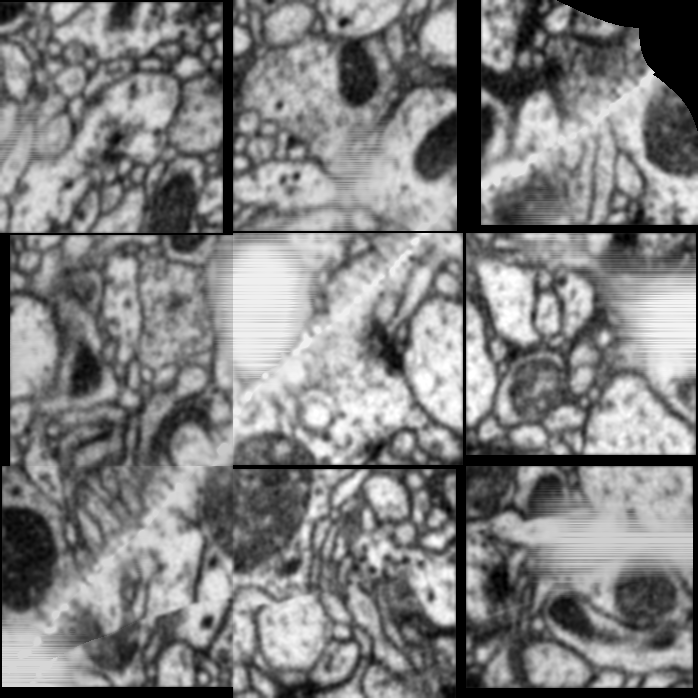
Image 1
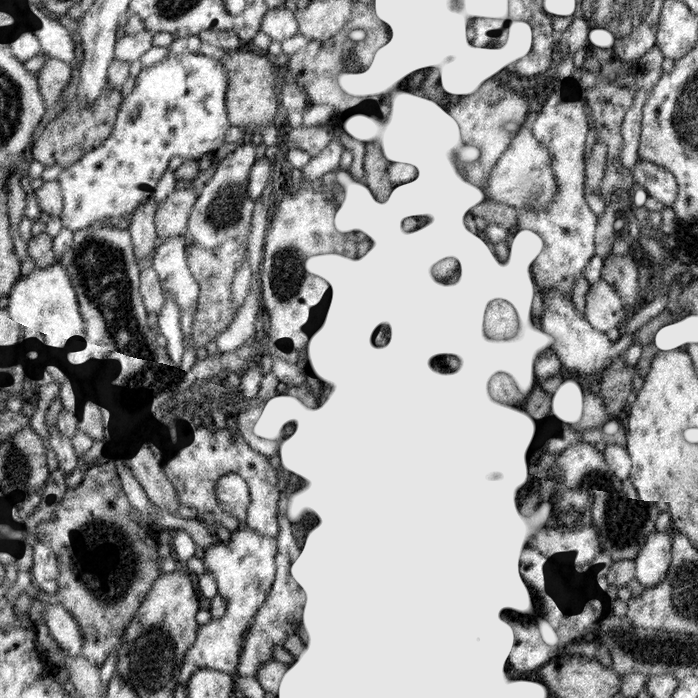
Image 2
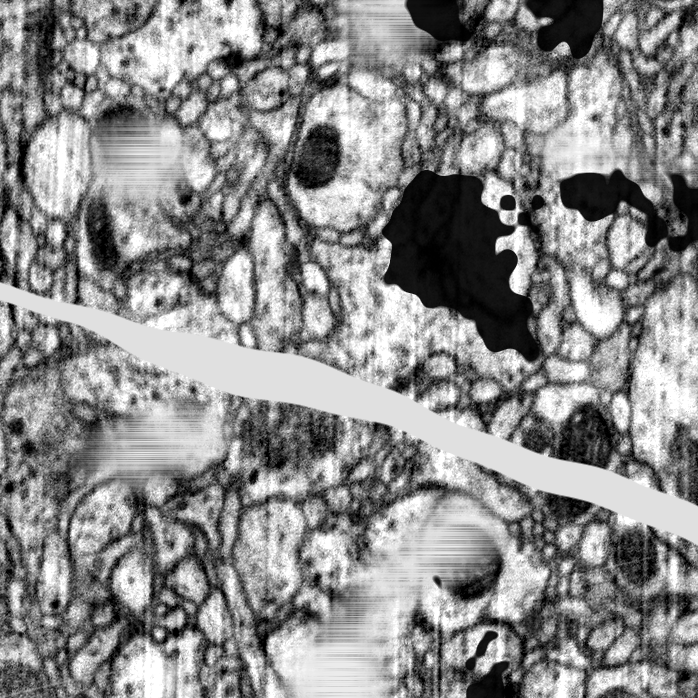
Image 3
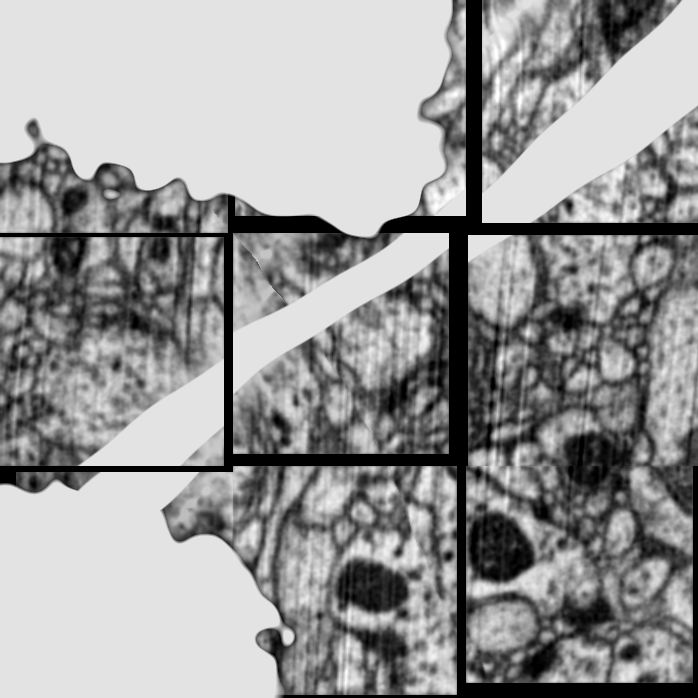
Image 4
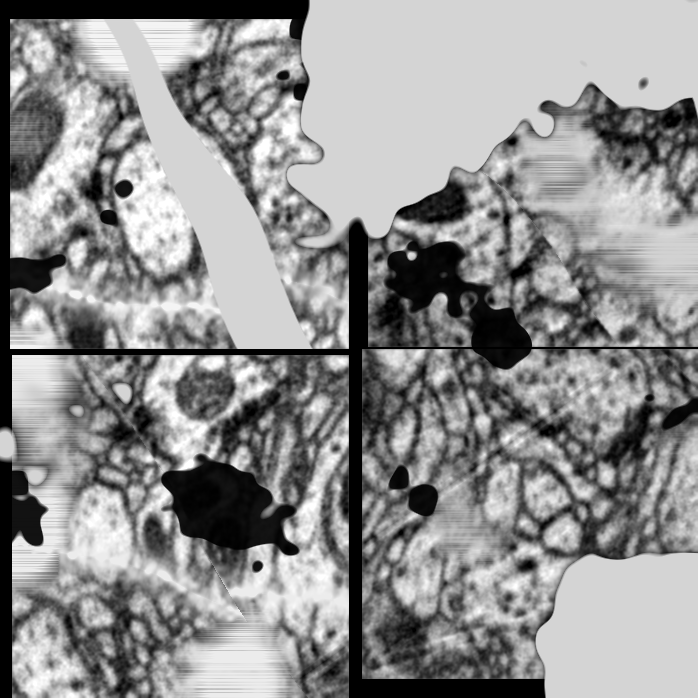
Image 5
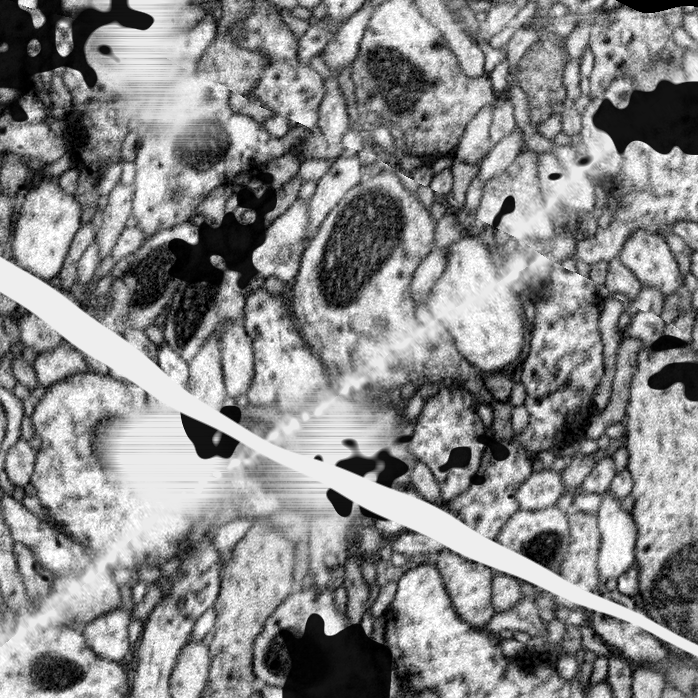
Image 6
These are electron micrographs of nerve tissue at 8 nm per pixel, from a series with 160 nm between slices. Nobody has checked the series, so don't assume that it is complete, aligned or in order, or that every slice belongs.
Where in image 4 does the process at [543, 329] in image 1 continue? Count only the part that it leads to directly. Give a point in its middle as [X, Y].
[653, 263]

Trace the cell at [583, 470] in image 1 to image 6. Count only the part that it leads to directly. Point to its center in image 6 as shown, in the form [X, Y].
[694, 561]

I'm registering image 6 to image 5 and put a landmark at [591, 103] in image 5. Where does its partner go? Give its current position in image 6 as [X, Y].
[497, 618]

